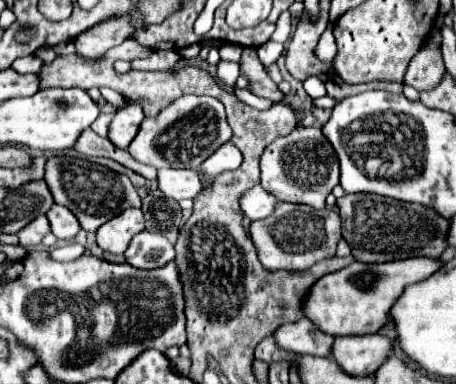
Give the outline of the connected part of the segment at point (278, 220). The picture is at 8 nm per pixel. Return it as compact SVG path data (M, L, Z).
M277 203L273 215L251 223L251 239L257 249L259 261L265 269L305 271L313 263L335 255L337 241L341 239L341 219L339 219L339 213L329 207L317 211L309 205Z

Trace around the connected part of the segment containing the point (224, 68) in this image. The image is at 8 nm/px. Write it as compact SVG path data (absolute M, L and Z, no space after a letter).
M221 61L221 63L217 65L217 79L219 79L225 87L233 89L233 85L235 85L237 77L239 77L239 63Z

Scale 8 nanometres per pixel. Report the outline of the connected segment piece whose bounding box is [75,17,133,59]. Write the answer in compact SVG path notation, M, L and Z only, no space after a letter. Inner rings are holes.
M123 17L123 19L111 19L111 21L105 21L105 23L89 29L85 33L81 33L75 39L77 53L83 55L83 57L89 57L89 59L97 59L107 49L123 43L133 33L133 29L129 27L127 21L129 21L127 17Z

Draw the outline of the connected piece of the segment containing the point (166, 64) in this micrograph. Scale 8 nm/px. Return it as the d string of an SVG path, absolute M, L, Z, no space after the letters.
M155 51L151 53L149 59L135 59L131 61L133 69L141 69L141 71L157 71L157 69L173 69L179 61L179 53L177 51Z

